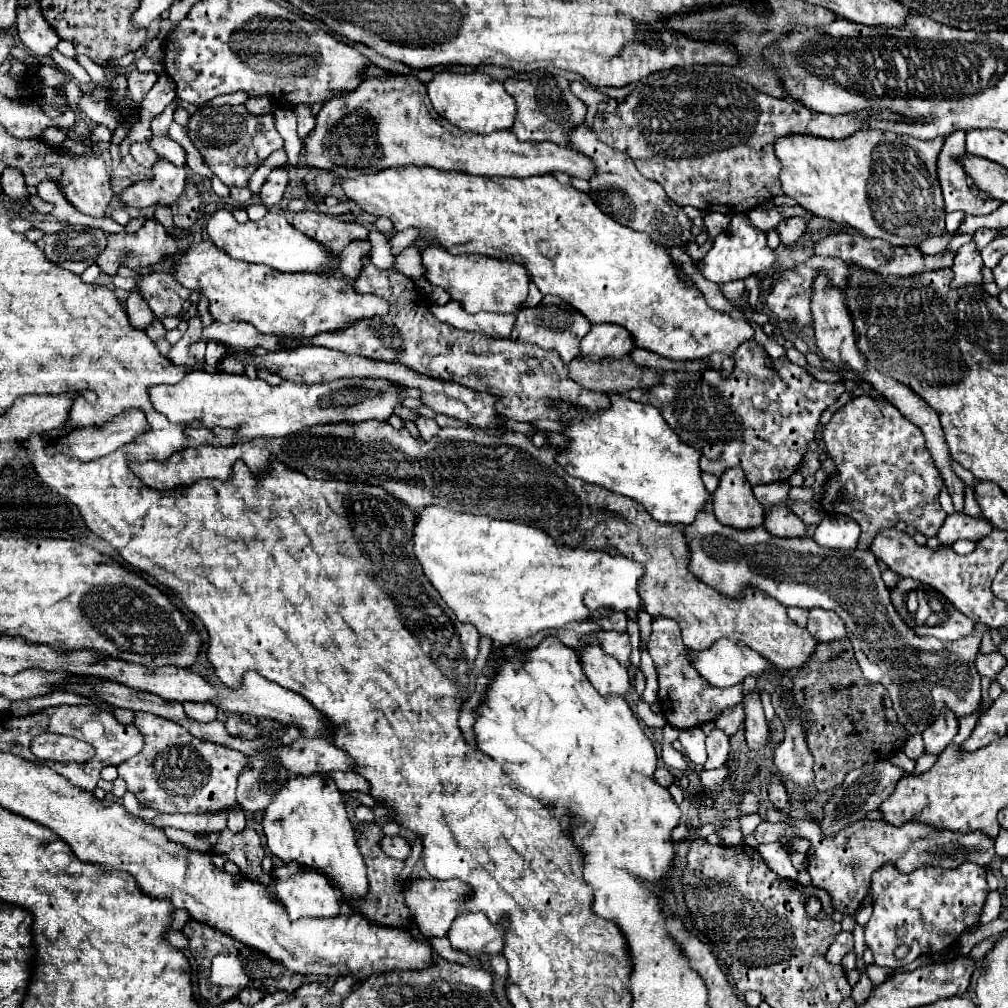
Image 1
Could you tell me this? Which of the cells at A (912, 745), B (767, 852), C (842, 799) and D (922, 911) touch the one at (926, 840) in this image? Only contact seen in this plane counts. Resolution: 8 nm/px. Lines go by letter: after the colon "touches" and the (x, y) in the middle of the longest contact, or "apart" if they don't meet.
A: apart
B: touches (768, 842)
C: touches (841, 829)
D: touches (916, 869)

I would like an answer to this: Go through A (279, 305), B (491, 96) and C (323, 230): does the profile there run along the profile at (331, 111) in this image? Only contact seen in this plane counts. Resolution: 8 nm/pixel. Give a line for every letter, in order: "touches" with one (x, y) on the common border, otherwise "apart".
A: apart
B: touches (455, 125)
C: apart

